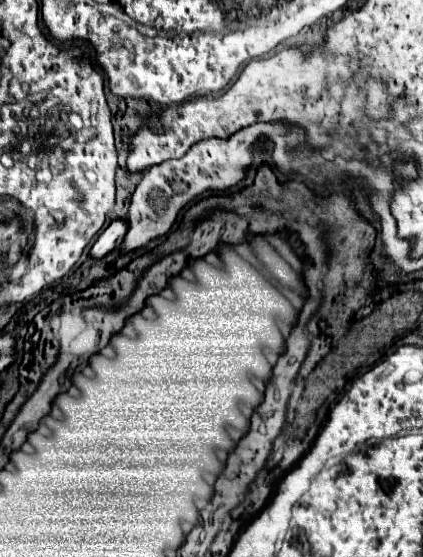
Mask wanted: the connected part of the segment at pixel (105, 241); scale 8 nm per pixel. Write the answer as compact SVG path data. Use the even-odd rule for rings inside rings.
M115 220L115 222L111 222L111 224L103 230L103 234L97 238L97 242L91 246L89 258L93 258L93 260L105 258L111 250L115 250L115 248L123 242L125 230L127 230L127 222L125 222L125 220Z

